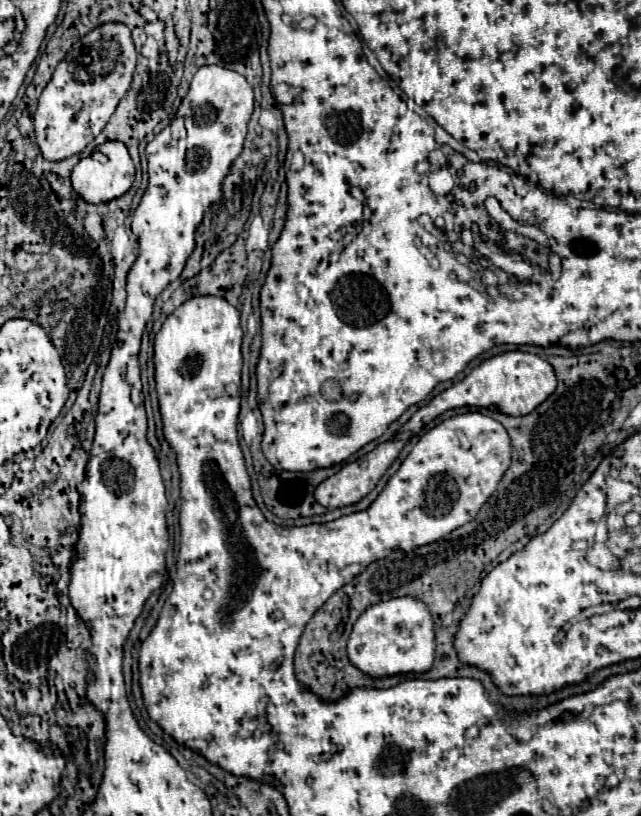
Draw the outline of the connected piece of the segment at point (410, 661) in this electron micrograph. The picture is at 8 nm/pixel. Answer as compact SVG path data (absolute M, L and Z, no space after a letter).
M410 596L372 604L356 620L346 649L350 662L370 676L426 672L430 670L436 654L434 618L422 600Z

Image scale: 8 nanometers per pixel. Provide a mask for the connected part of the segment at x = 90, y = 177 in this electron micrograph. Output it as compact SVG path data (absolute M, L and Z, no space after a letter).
M108 140L108 142L100 144L96 150L106 154L108 160L98 162L92 156L86 156L72 170L72 186L76 188L76 192L80 192L80 196L84 196L84 200L88 200L92 204L110 202L114 198L126 194L134 182L134 164L132 164L132 158L130 158L130 154L122 142L110 142Z

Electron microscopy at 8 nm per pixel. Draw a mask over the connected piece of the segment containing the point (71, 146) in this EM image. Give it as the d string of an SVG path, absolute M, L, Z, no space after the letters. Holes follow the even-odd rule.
M98 26L90 30L86 36L82 36L66 54L66 58L56 66L50 82L46 84L46 88L42 90L38 98L38 108L34 114L34 130L36 130L36 142L42 156L50 162L58 162L74 154L80 154L100 134L100 130L106 126L106 122L114 114L118 102L130 88L134 68L136 68L136 50L134 50L128 26ZM102 36L116 40L122 52L114 60L114 70L108 76L98 80L100 84L82 86L80 82L76 82L74 72L86 68L88 64L94 62L94 58L98 58L98 54L94 54L94 42L98 42Z

